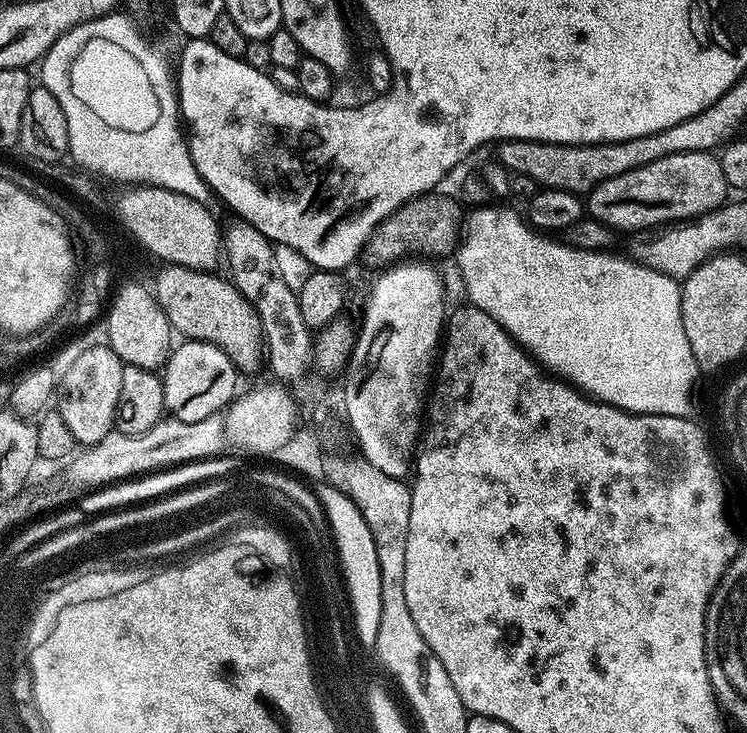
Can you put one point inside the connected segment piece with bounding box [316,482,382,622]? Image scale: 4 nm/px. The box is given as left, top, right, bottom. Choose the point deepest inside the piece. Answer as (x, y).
(358, 560)

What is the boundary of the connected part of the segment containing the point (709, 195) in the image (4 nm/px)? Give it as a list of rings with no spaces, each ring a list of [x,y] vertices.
[[[683,152],[658,158],[658,162],[638,166],[638,170],[626,170],[626,174],[618,174],[618,178],[606,178],[606,182],[587,193],[586,212],[607,228],[636,232],[655,224],[668,226],[673,222],[695,220],[697,216],[724,207],[729,199],[728,192],[730,186],[719,159],[712,152]]]

